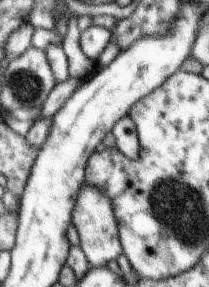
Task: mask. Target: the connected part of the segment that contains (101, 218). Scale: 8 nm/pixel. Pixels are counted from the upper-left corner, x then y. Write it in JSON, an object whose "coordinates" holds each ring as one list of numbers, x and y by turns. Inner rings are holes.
{"coordinates":[[82,185,72,211,71,221,78,230,80,247,90,268,106,267,110,261,122,255,122,245,118,239,118,225,116,225,116,217,112,211,112,201,106,197,102,189,94,185]]}

